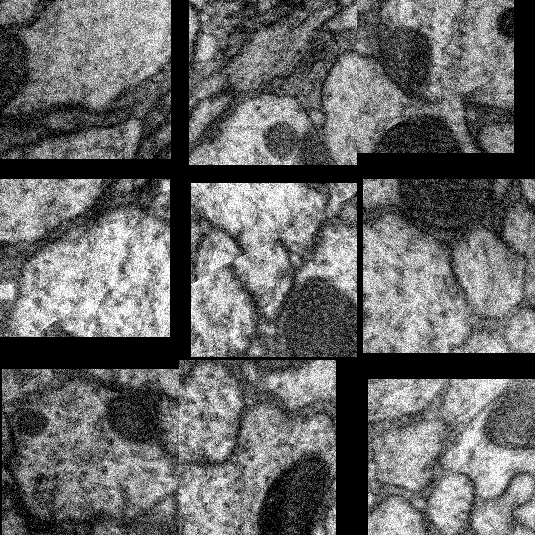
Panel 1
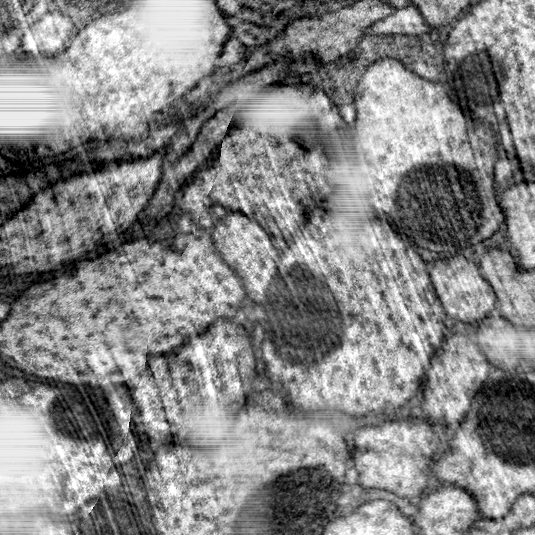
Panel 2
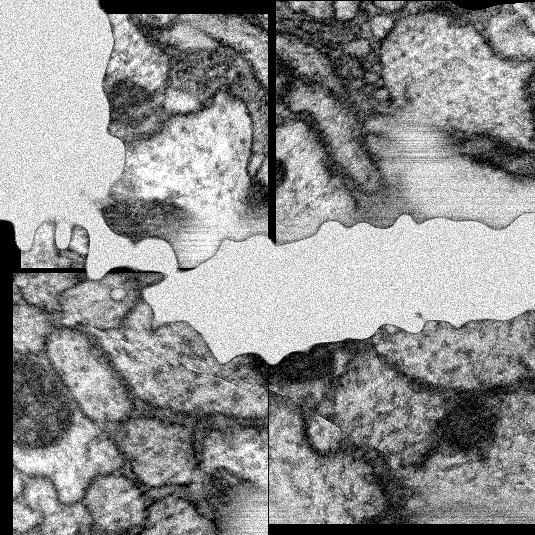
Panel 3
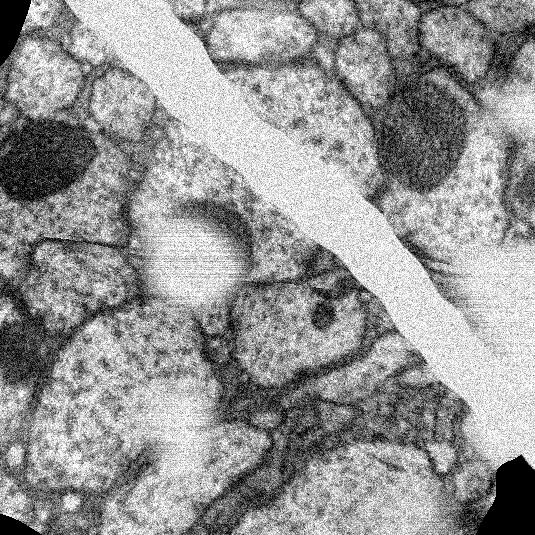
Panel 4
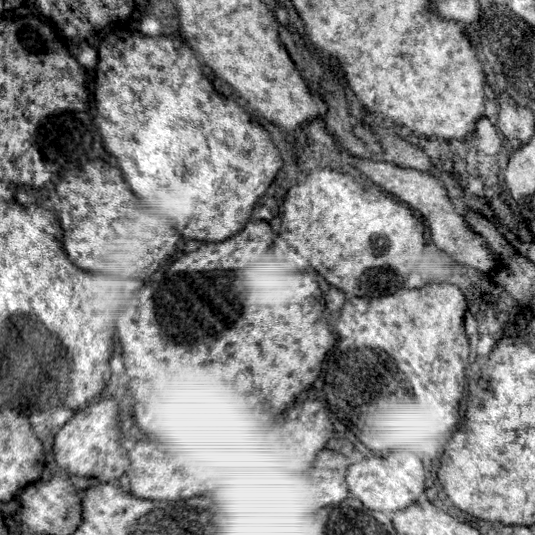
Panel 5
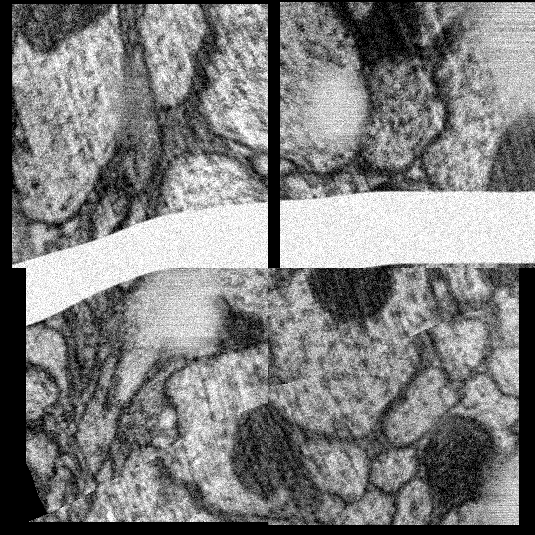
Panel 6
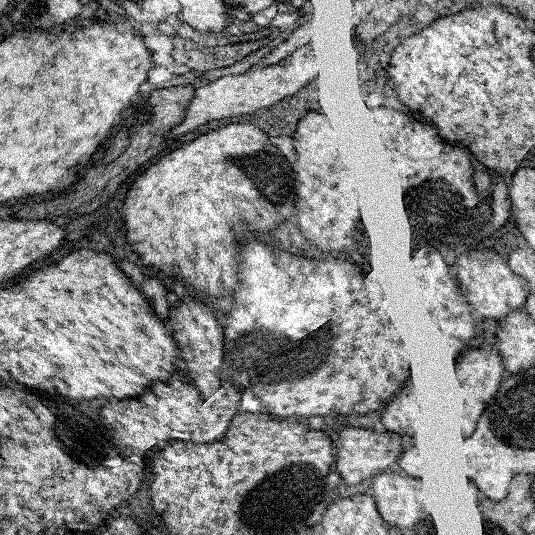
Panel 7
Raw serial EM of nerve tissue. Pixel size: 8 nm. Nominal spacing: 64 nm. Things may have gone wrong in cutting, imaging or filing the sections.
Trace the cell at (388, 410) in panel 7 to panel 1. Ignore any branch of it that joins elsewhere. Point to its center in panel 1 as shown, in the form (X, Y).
(474, 387)

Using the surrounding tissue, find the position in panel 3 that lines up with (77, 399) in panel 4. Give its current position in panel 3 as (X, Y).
(484, 354)

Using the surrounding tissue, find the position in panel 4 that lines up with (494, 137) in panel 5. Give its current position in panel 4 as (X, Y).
(446, 459)

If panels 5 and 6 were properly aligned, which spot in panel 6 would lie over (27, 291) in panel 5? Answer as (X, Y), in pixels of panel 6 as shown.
(501, 111)

